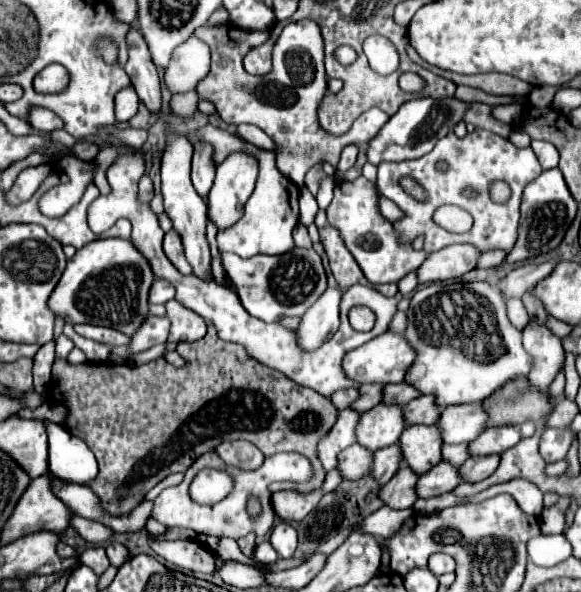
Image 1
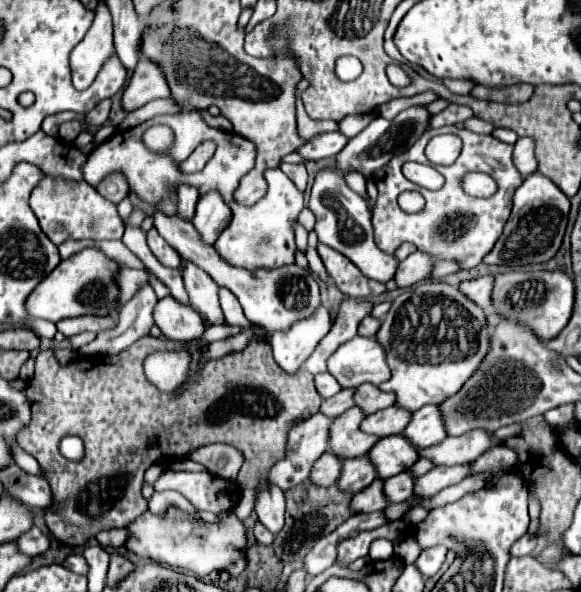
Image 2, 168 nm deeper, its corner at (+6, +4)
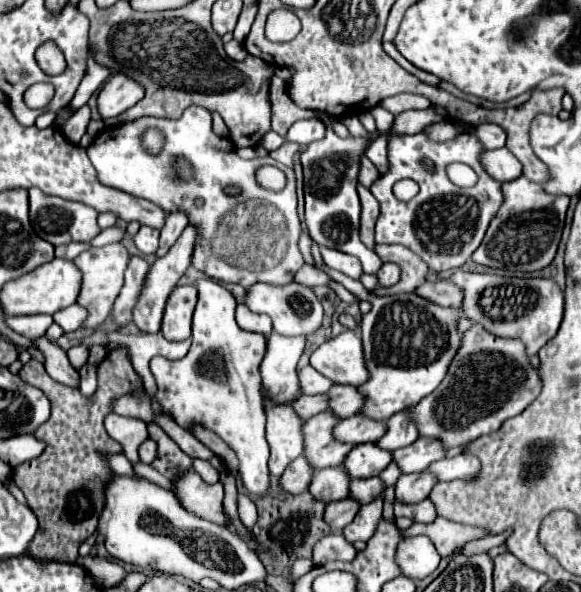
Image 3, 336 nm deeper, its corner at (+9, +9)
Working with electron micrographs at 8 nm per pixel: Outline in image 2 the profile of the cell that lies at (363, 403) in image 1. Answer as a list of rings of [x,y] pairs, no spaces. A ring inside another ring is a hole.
[[[341,389],[335,397],[323,401],[319,411],[325,413],[327,417],[337,417],[337,415],[341,415],[343,411],[347,411],[351,407],[353,407],[353,389]]]

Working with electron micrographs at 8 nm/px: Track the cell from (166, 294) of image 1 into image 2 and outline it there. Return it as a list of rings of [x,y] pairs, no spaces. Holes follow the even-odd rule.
[[[119,267],[117,269],[117,277],[115,283],[119,287],[119,301],[121,305],[125,305],[129,301],[129,297],[133,297],[133,293],[147,283],[147,273],[139,271],[139,269],[129,269],[129,267]]]

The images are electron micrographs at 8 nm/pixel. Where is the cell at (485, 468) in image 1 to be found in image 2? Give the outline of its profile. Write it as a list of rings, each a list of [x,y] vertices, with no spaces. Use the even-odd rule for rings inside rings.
[[[457,465],[457,467],[441,467],[441,469],[431,469],[429,473],[417,477],[413,485],[413,495],[427,499],[437,495],[441,489],[459,483],[461,479],[467,477],[467,465]]]

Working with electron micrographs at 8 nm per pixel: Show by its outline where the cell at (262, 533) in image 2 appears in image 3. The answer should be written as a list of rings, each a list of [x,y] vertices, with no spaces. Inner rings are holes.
[[[238,494],[238,514],[246,528],[252,528],[258,522],[258,512],[254,502],[246,494]]]

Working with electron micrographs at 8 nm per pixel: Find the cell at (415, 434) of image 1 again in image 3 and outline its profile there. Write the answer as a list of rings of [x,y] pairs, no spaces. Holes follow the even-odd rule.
[[[360,444],[356,446],[344,462],[346,472],[352,478],[372,478],[378,476],[392,462],[392,452],[378,448],[378,444]]]

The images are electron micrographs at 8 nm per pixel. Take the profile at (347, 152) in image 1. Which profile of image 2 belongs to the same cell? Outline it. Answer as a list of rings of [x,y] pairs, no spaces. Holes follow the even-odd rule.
[[[339,131],[321,133],[321,135],[315,135],[315,137],[307,139],[307,143],[297,149],[297,153],[299,153],[303,159],[335,157],[335,155],[341,151],[341,147],[345,147],[345,143],[347,143],[347,137],[341,135]]]

